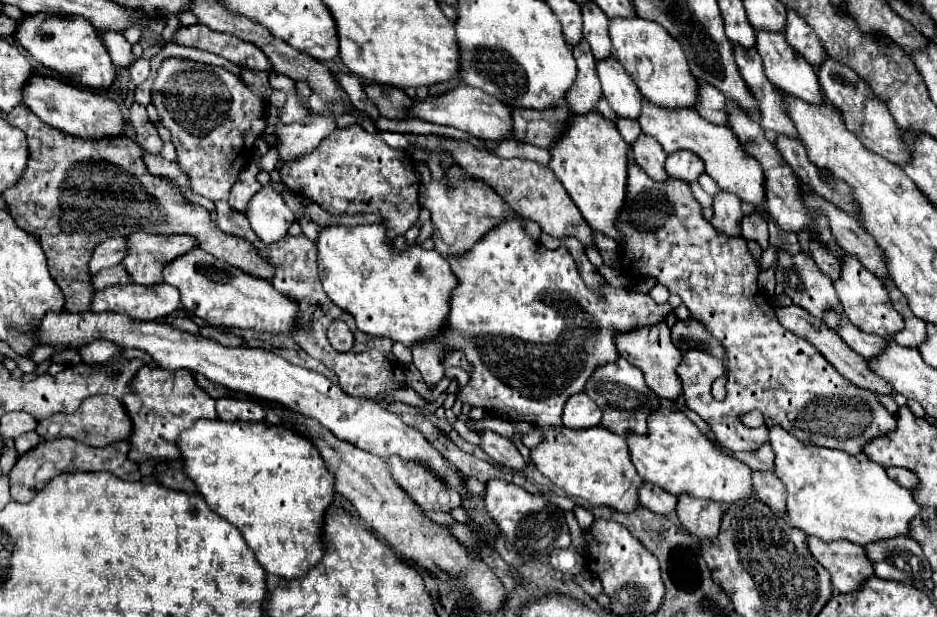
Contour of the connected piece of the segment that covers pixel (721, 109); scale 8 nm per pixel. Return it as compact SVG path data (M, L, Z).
M699 82L699 106L697 106L697 112L705 120L709 120L713 124L729 126L725 106L727 106L727 98L715 86L709 86L707 82Z

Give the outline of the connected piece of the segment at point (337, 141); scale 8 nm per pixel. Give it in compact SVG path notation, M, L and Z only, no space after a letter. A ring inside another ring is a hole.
M353 124L349 128L335 130L313 150L313 154L305 154L305 158L293 158L281 168L281 180L299 196L311 198L327 212L347 212L347 214L379 214L381 222L387 228L387 238L393 240L397 236L405 236L409 228L419 222L419 188L421 180L415 174L415 162L409 152L389 148L381 136L369 134L363 126Z

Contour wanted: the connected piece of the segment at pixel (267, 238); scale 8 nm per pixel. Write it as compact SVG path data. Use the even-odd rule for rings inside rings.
M265 176L265 180L261 178L263 188L251 198L245 216L249 218L253 232L265 244L271 244L287 236L287 230L295 220L295 214L289 210L283 198L273 188L267 186L267 180L269 176Z

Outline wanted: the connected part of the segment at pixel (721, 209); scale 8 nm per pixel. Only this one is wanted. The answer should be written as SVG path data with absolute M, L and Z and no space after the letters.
M721 190L715 198L713 198L713 212L715 216L711 218L711 224L729 234L729 236L741 236L741 220L743 220L743 212L741 212L741 200L735 194L729 194L725 190Z

